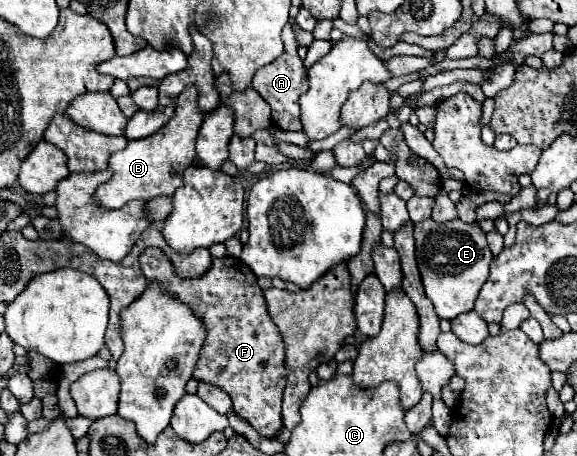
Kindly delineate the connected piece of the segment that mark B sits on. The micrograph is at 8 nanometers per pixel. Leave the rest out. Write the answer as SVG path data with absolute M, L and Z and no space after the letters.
M186 87L176 101L176 111L170 117L170 121L160 127L154 135L138 141L128 141L126 149L114 153L110 157L110 169L114 171L112 179L98 187L94 199L108 207L108 209L120 209L128 201L142 199L150 201L160 195L172 195L178 187L184 185L182 175L184 169L190 167L196 159L196 135L202 125L204 113L198 107L198 91L196 87Z

